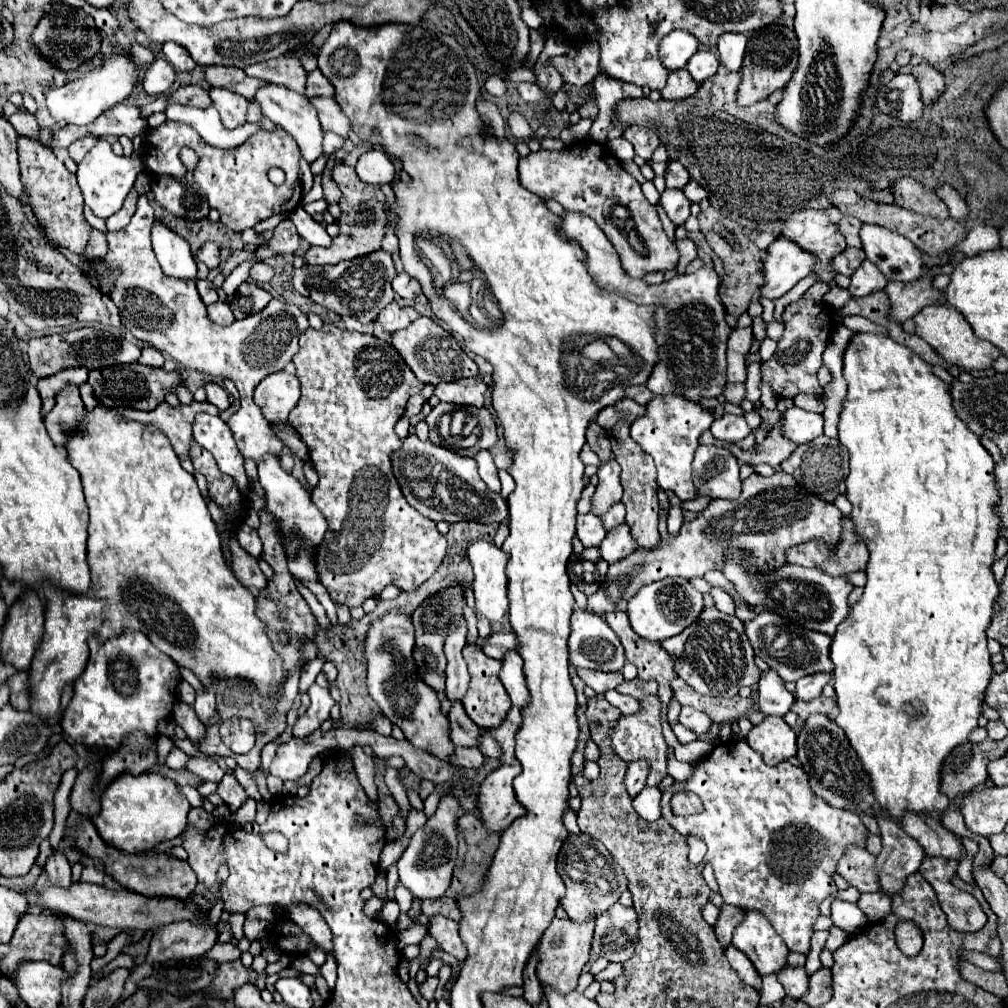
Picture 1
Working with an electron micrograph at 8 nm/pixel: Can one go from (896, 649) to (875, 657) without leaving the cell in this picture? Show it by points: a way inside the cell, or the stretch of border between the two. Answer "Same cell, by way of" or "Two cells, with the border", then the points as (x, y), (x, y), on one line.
Same cell, by way of (885, 661)

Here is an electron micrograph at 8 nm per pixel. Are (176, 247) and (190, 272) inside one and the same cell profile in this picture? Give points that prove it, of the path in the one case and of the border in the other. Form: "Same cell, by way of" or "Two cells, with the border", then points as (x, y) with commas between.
Same cell, by way of (180, 260)

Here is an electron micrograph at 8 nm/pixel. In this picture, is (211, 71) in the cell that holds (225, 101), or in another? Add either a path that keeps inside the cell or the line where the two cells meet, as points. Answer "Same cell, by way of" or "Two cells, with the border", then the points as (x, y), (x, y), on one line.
Two cells, with the border (213, 87), (225, 88), (230, 92), (235, 92), (240, 96), (244, 96), (244, 98), (248, 99), (249, 101)

